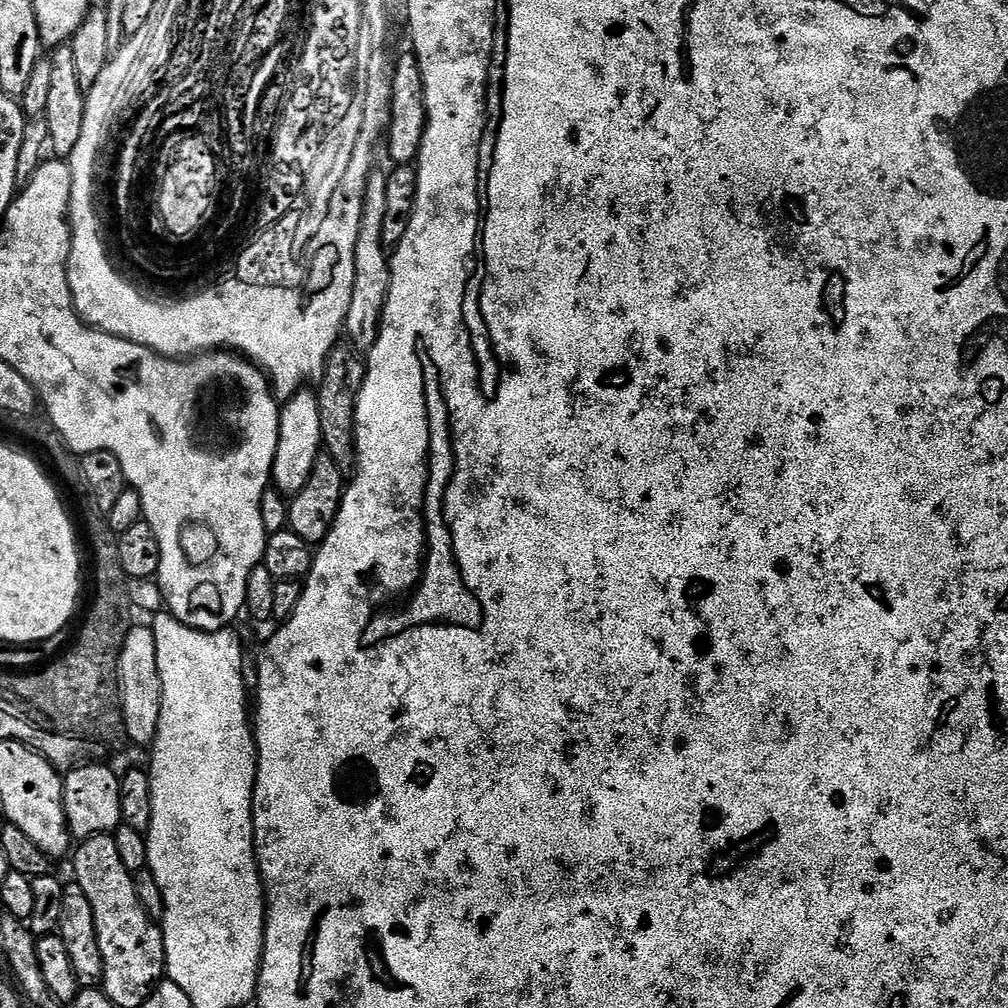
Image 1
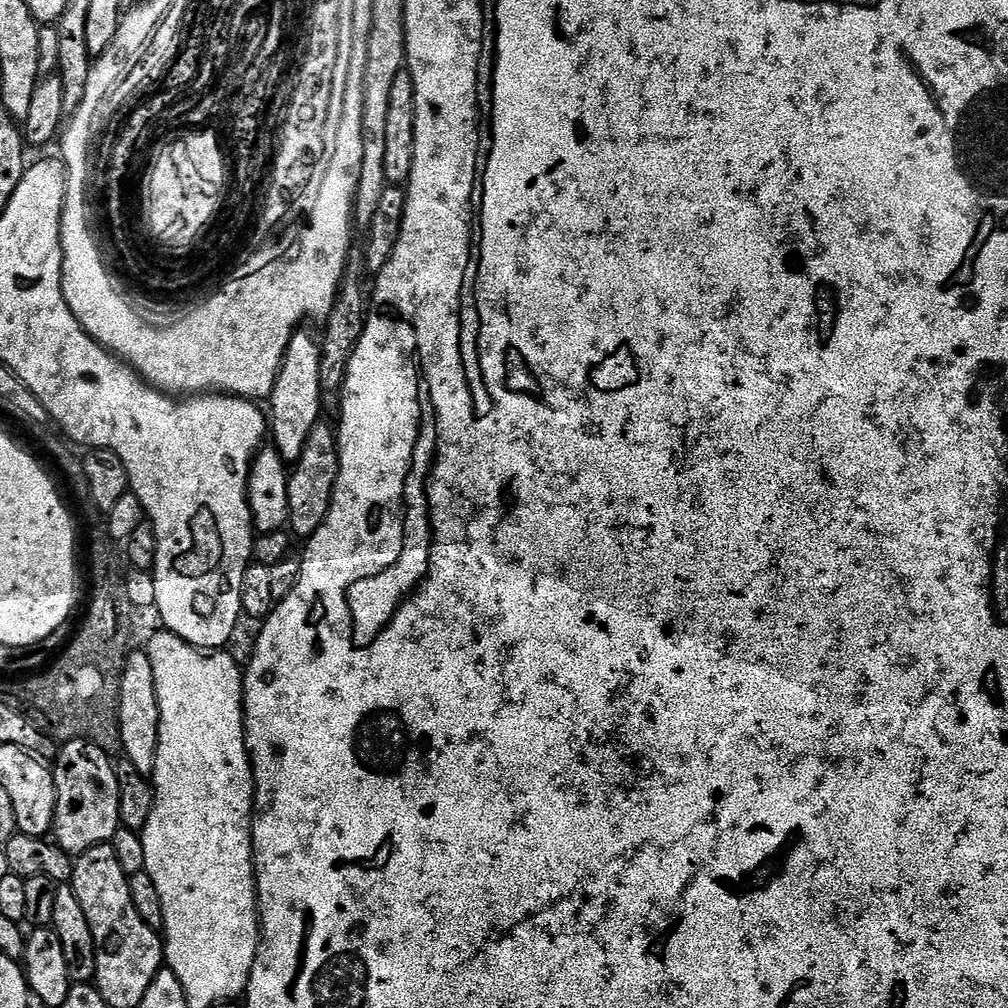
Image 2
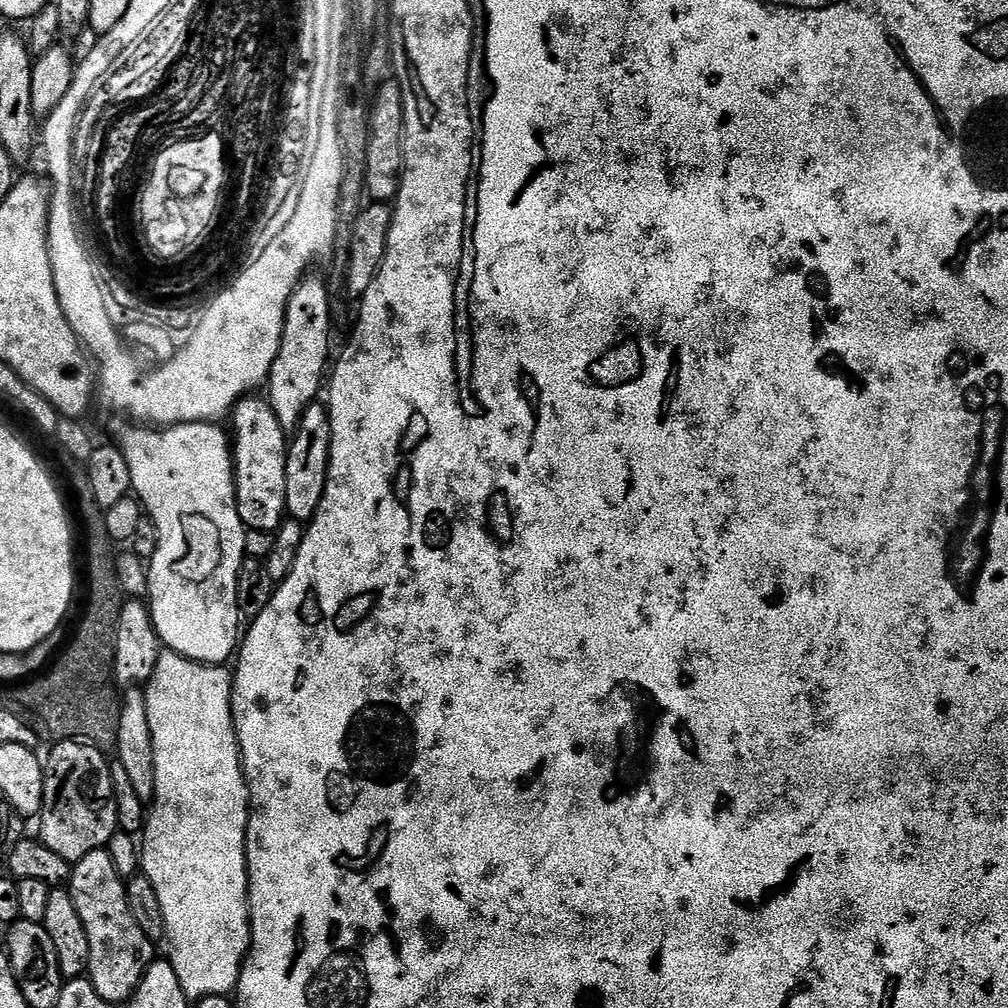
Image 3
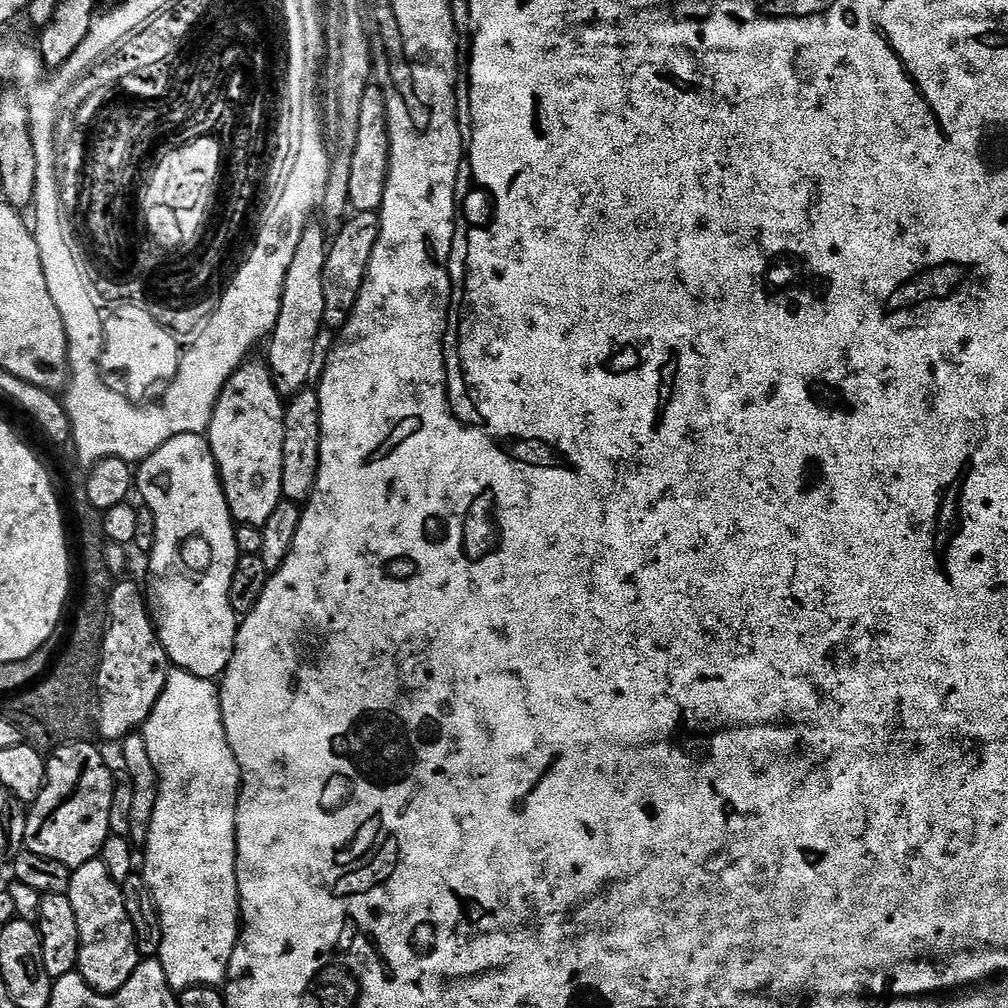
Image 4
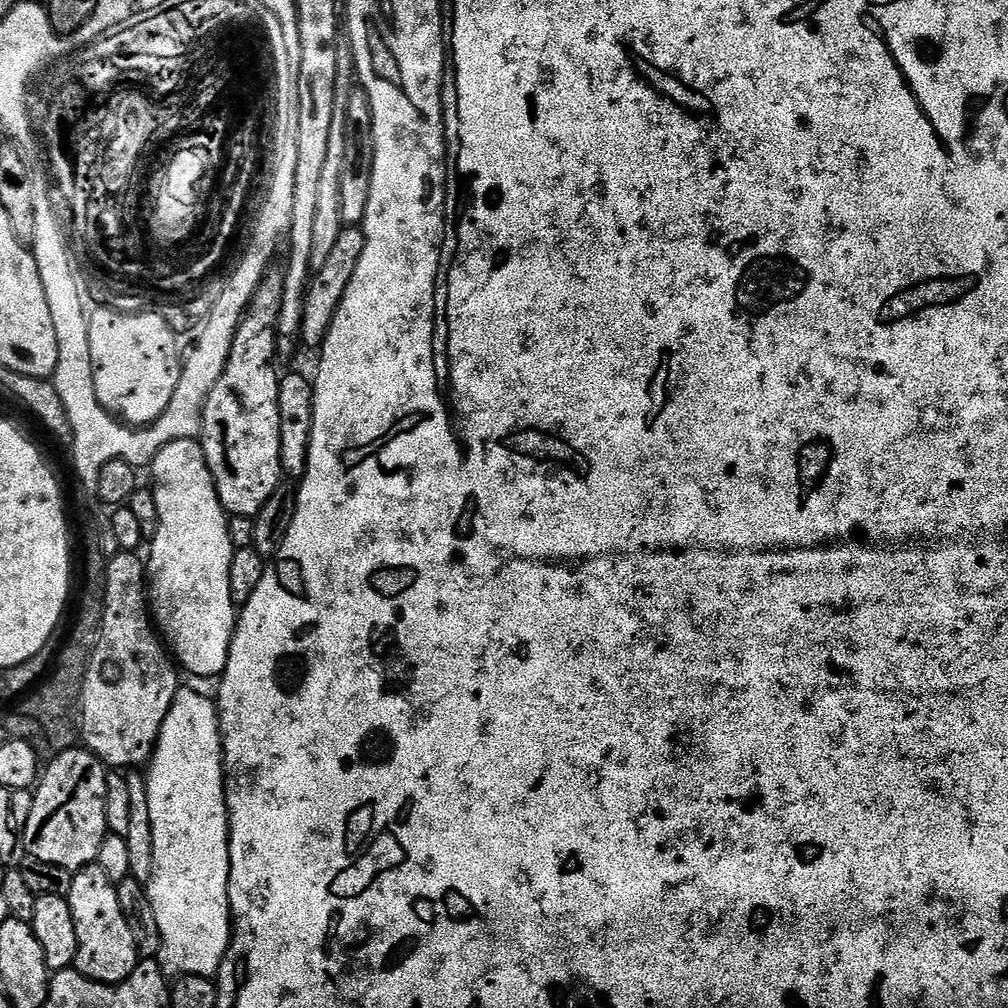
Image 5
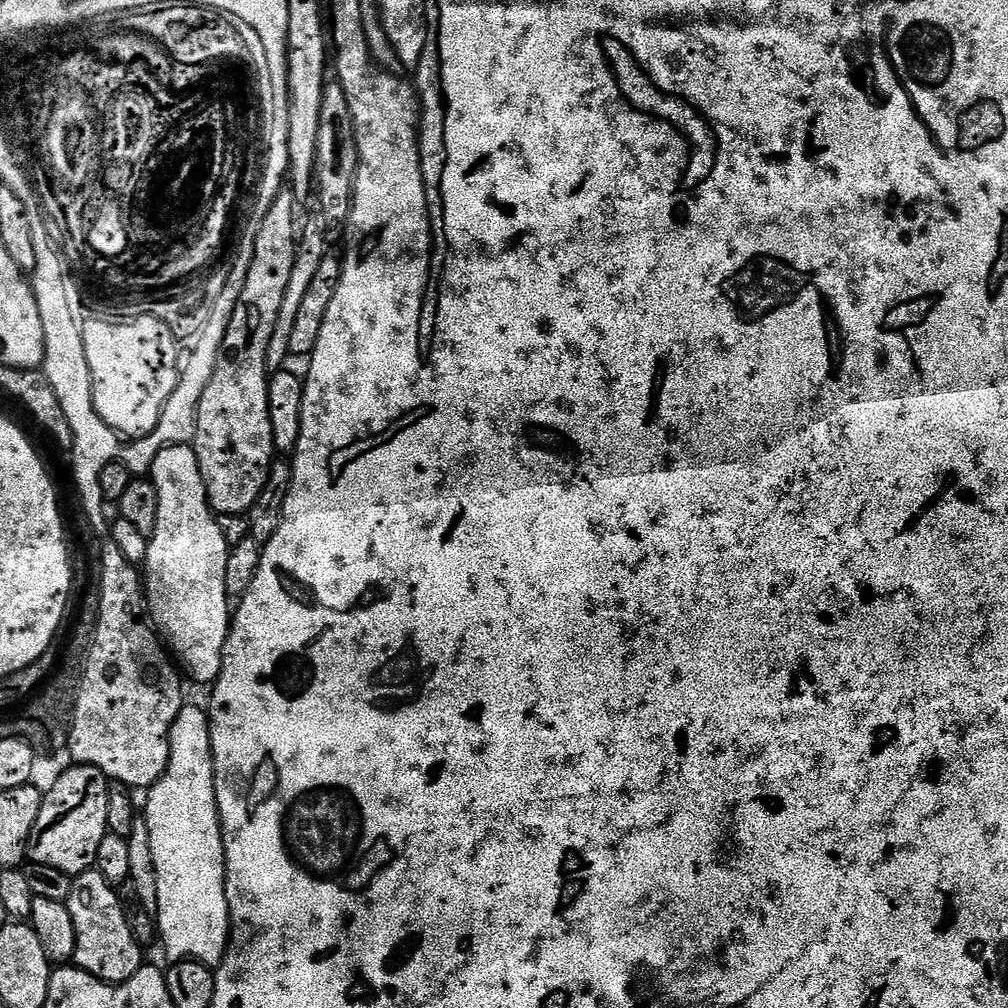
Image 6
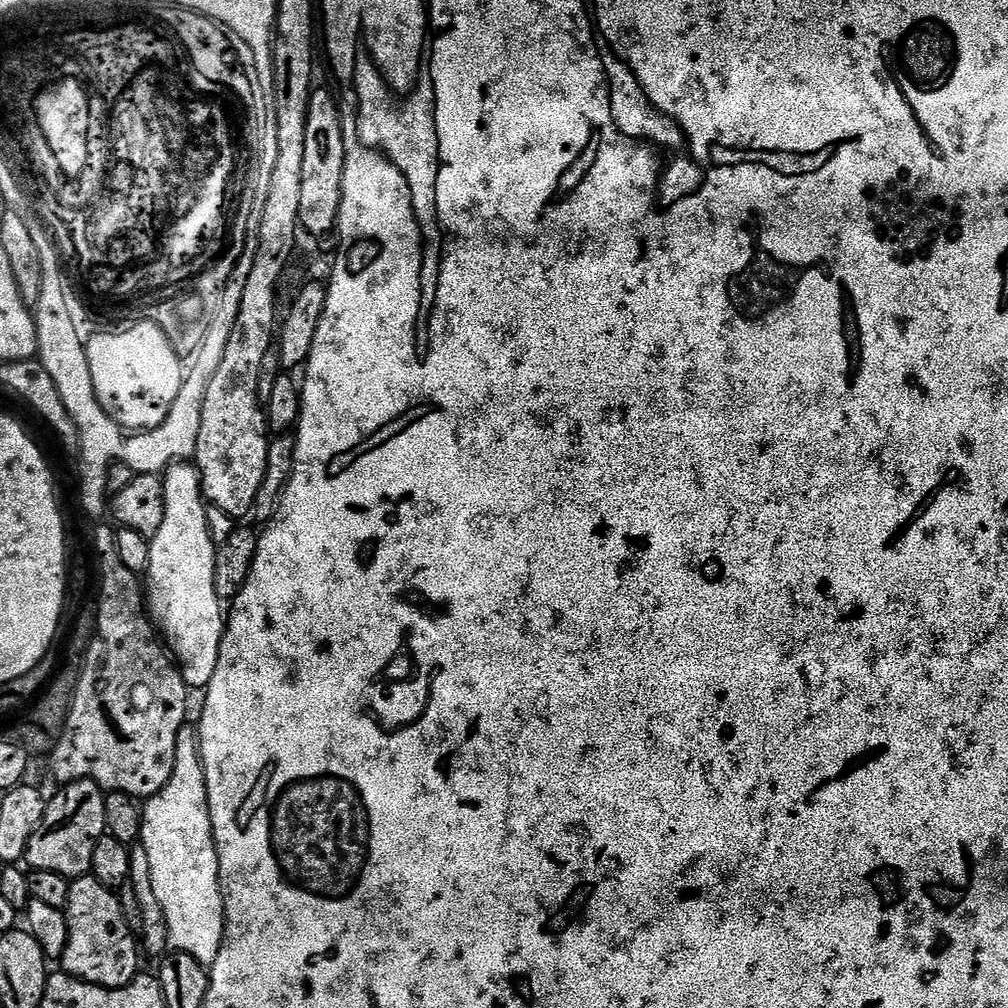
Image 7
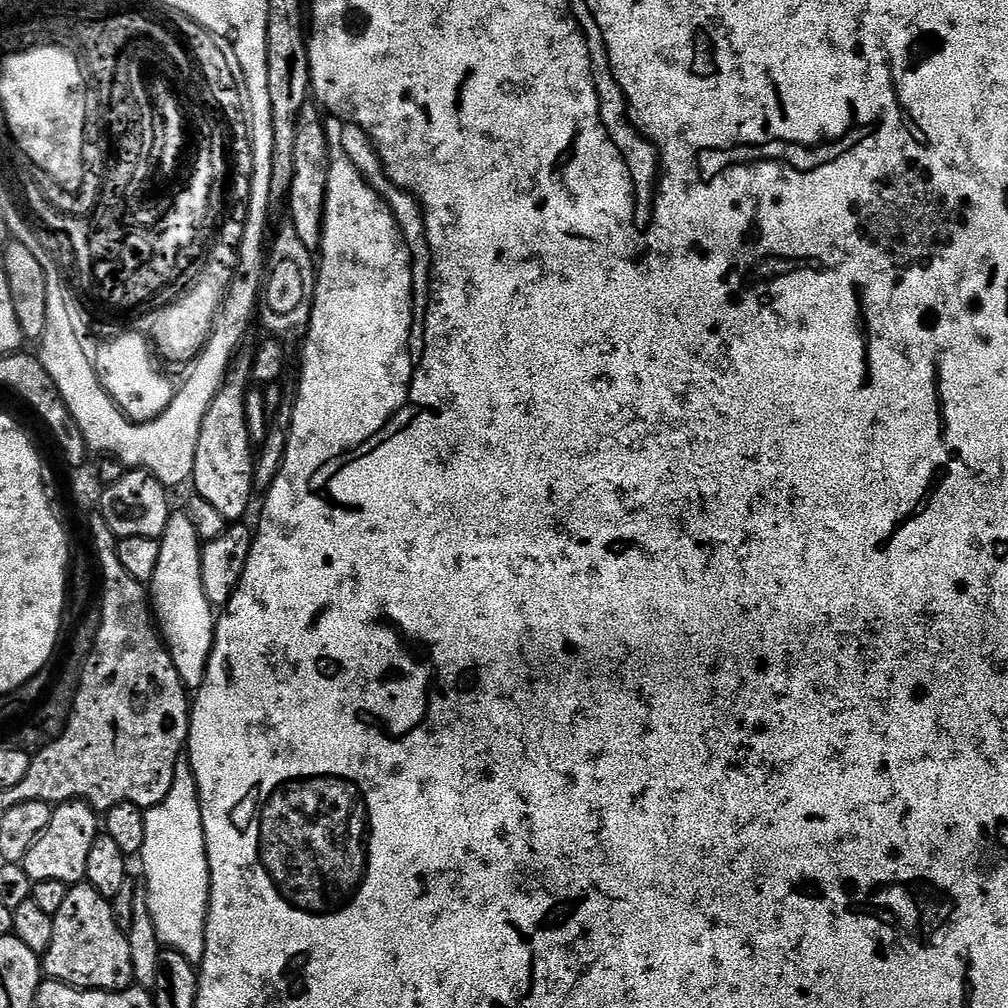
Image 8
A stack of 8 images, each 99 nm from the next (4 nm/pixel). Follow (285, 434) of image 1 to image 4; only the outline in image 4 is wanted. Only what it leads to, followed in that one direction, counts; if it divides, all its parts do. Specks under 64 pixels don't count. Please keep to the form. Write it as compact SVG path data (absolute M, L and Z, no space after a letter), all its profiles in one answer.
M320 222L309 224L298 242L294 262L286 276L286 286L280 299L278 322L272 327L267 341L266 363L272 369L272 377L281 397L287 398L303 388L309 387L312 376L312 363L316 360L316 339L322 333L326 296L322 294L324 271L328 257L329 233L324 233L325 225Z

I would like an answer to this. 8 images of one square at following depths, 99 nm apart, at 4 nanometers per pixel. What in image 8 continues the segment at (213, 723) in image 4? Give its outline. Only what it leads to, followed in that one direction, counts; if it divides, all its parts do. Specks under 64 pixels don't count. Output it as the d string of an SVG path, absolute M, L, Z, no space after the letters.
M187 763L176 765L170 794L166 794L161 804L145 811L144 821L146 842L138 860L144 863L148 913L154 922L154 930L165 949L182 954L191 964L199 965L206 950L208 899L212 883L196 776Z

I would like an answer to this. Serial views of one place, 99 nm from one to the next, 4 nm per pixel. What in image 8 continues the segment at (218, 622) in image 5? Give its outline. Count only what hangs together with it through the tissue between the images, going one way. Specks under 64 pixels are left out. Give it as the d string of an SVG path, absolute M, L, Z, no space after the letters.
M187 514L169 516L166 530L159 541L158 570L154 570L150 585L150 608L185 689L198 690L204 685L208 659L216 641L218 619L202 584L202 541Z

